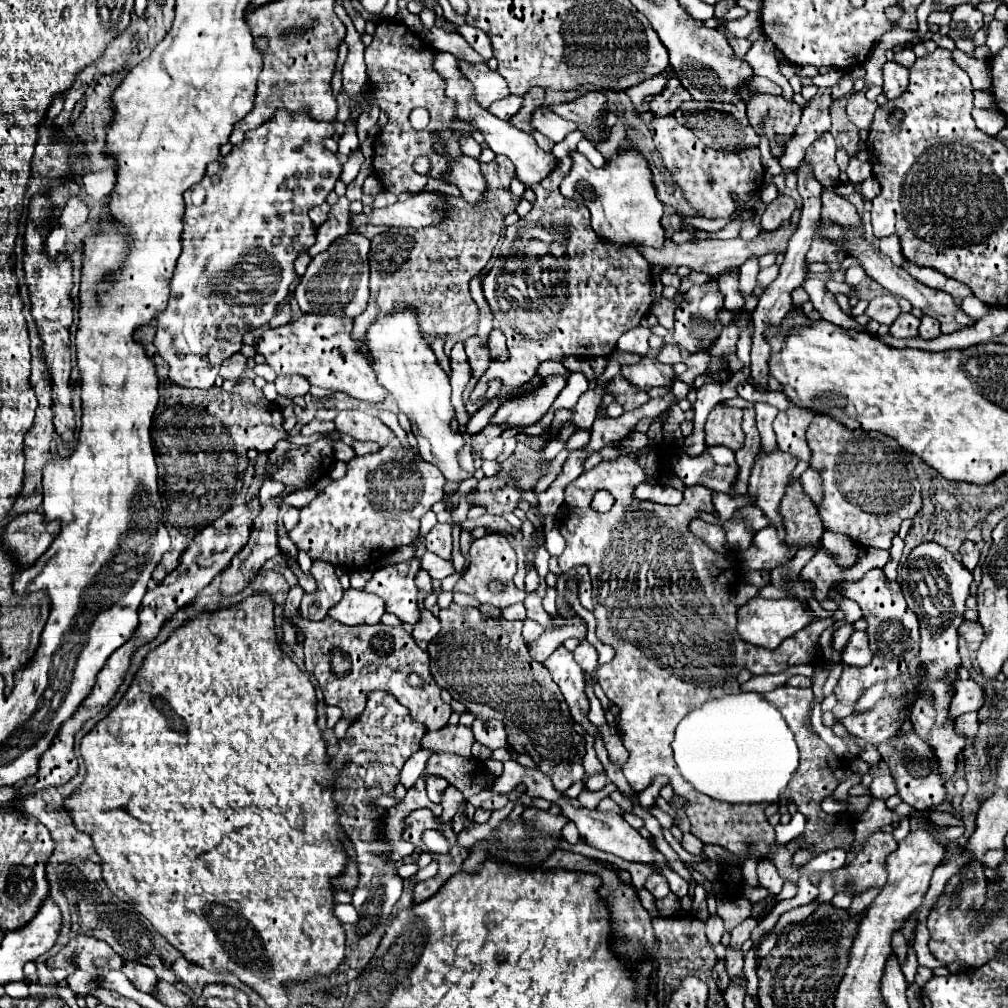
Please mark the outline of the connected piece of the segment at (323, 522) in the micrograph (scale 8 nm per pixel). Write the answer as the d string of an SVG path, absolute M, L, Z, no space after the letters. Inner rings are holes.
M339 411L335 425L337 431L347 433L357 441L379 443L379 453L397 453L397 457L401 457L401 465L395 465L395 481L399 479L399 483L369 481L369 477L377 473L383 461L391 461L391 457L383 459L381 455L381 461L377 461L377 453L371 453L363 455L361 459L353 459L347 463L347 473L343 479L331 481L325 489L319 491L317 499L301 509L299 523L289 531L289 537L313 559L323 559L343 567L367 567L383 559L393 549L409 545L417 537L421 517L445 495L445 479L441 477L439 469L431 469L433 465L429 463L425 471L419 471L419 455L405 447L385 423L369 413Z

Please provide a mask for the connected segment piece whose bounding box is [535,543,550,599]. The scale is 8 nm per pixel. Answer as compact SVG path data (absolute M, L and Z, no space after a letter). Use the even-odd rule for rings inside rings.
M545 543L538 549L535 557L535 569L540 577L540 586L537 588L537 594L543 599L545 596L545 576L549 572L548 561L550 555L546 550Z

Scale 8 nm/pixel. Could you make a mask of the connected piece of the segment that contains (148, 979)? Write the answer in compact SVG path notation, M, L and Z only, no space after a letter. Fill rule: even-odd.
M121 963L119 969L129 977L129 981L143 993L149 993L149 995L155 995L157 991L157 975L151 967L147 965L141 965L141 963Z

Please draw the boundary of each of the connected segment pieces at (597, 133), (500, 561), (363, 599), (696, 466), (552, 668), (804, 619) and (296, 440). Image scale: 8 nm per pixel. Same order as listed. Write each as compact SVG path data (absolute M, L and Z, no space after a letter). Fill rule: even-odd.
M591 91L571 103L557 103L551 107L551 111L567 121L577 123L577 129L591 143L603 143L605 141L603 131L607 127L607 123L605 123L607 103L605 101L607 99L605 99L603 91Z
M493 533L493 535L485 535L481 539L477 539L473 545L471 545L471 567L469 571L463 575L463 591L469 593L469 595L475 595L481 603L489 603L489 605L495 605L499 609L504 609L513 603L519 603L525 599L525 593L519 591L515 585L513 585L513 575L515 575L515 569L517 569L517 557L515 557L515 551L513 547L507 543L507 539L499 533ZM491 579L497 579L505 585L505 592L503 595L491 595L491 591L487 591L487 583Z
M347 589L343 599L329 611L329 615L343 625L375 625L385 613L385 601L365 591Z
M707 447L699 457L681 453L675 461L675 475L685 485L705 485L717 493L733 497L733 481L737 481L739 465L735 453L727 447Z
M557 647L553 651L553 655L543 663L553 681L559 685L567 705L569 705L569 711L571 711L571 717L591 735L597 735L595 733L595 727L589 723L587 719L587 713L589 713L589 701L587 701L587 695L585 695L585 683L583 683L583 669L575 663L573 659L573 653L569 653L565 647Z
M753 597L747 605L739 607L737 613L737 631L743 641L765 647L765 649L775 649L779 647L787 637L793 637L797 631L807 627L813 621L815 613L811 609L805 609L801 601L797 599L763 599L763 597Z
M288 433L286 439L290 443L295 444L298 447L301 447L301 446L311 445L312 443L317 441L323 435L324 434L316 433L311 436L303 436L303 435L292 436L291 434Z

